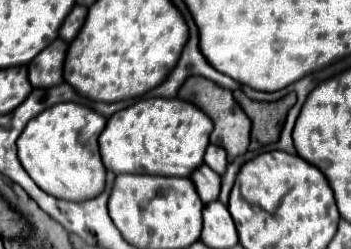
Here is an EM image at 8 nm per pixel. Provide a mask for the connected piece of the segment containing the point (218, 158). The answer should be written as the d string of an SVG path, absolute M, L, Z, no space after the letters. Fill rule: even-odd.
M208 145L206 155L204 155L204 163L208 163L208 167L212 167L212 171L216 171L218 175L224 175L226 171L226 151L218 145Z

